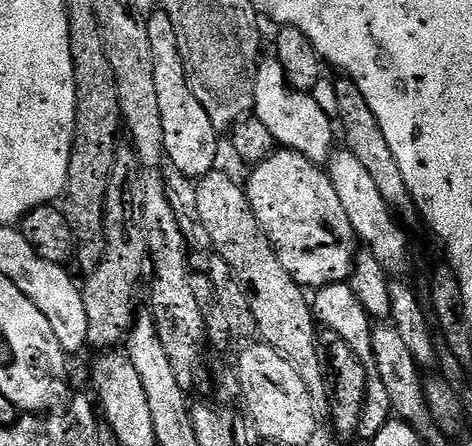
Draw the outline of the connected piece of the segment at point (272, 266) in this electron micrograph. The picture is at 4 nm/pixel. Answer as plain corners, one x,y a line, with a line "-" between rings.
221,171
208,172
196,181
199,218
202,219
202,228
207,230
209,244
214,248
213,252
231,266
235,278
245,288
256,331
261,331
260,339
298,368
314,405
328,405
329,390
325,386
317,353
319,328
313,319
310,297
306,289
297,284
287,270
283,270
283,262
279,262
277,251
251,210
244,187

